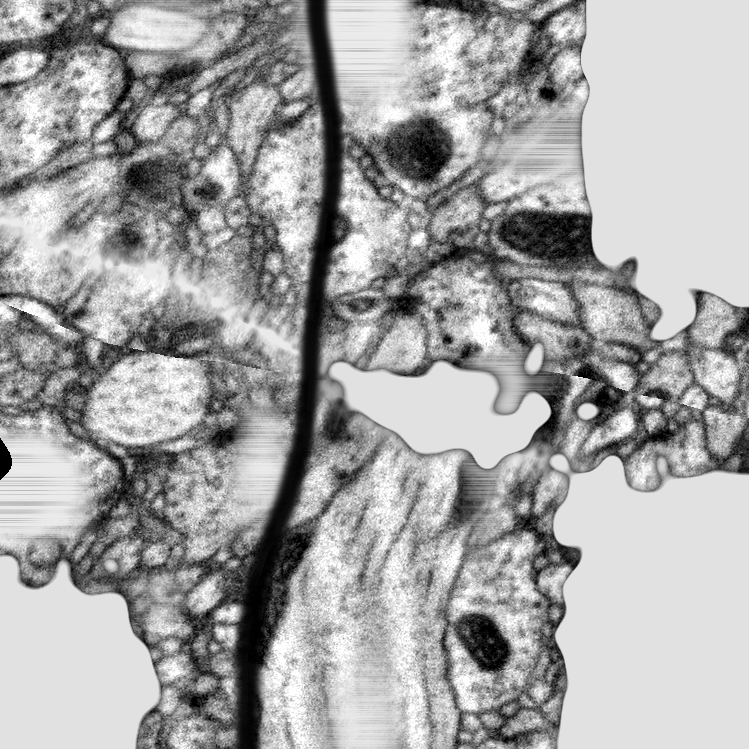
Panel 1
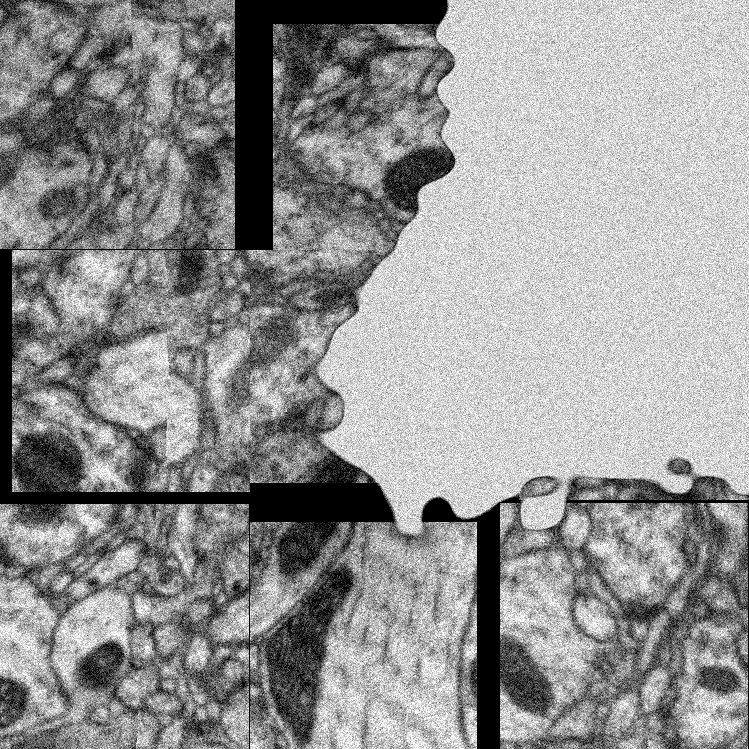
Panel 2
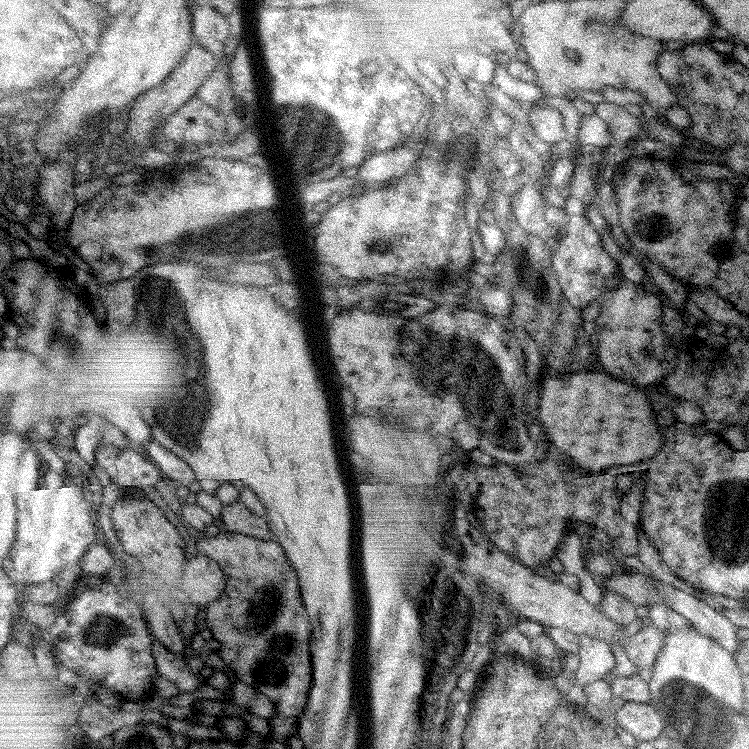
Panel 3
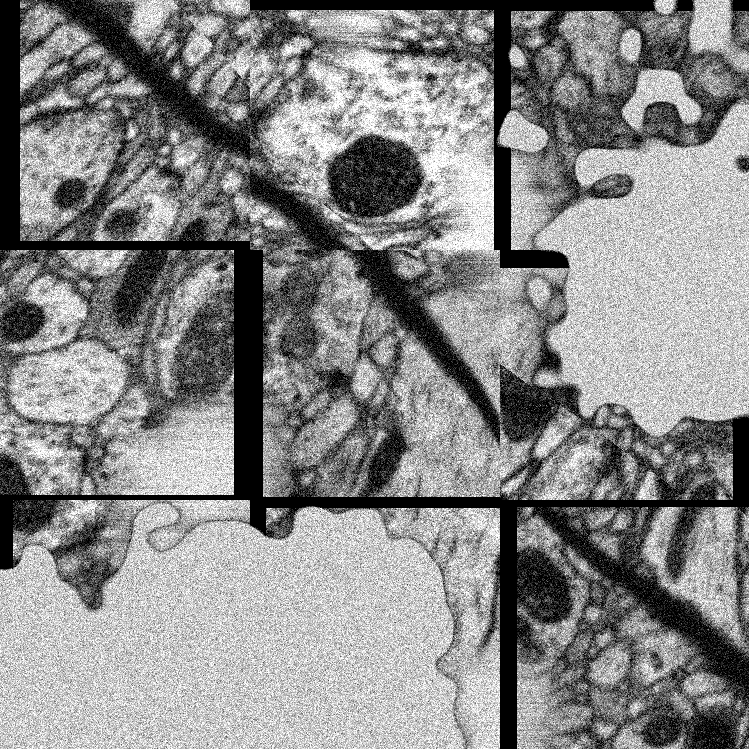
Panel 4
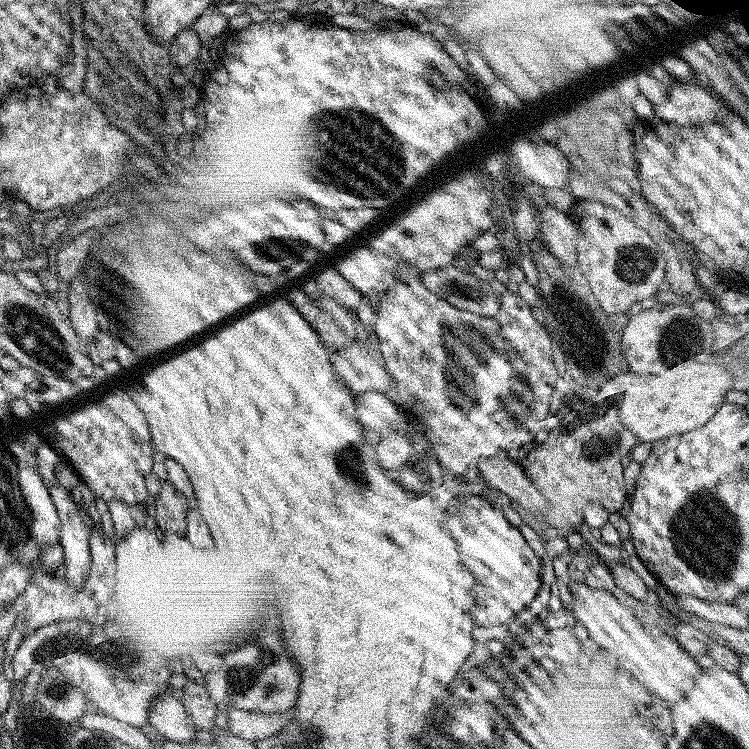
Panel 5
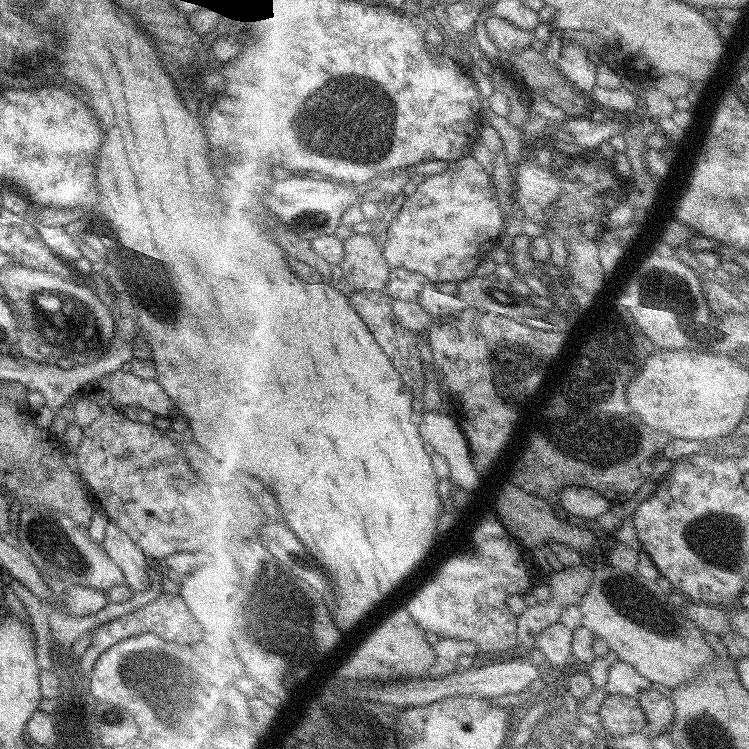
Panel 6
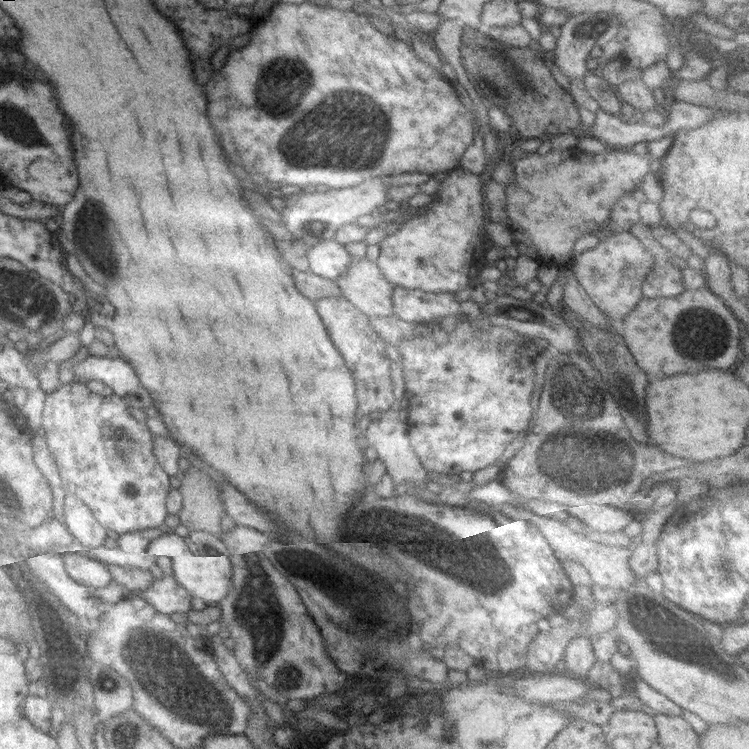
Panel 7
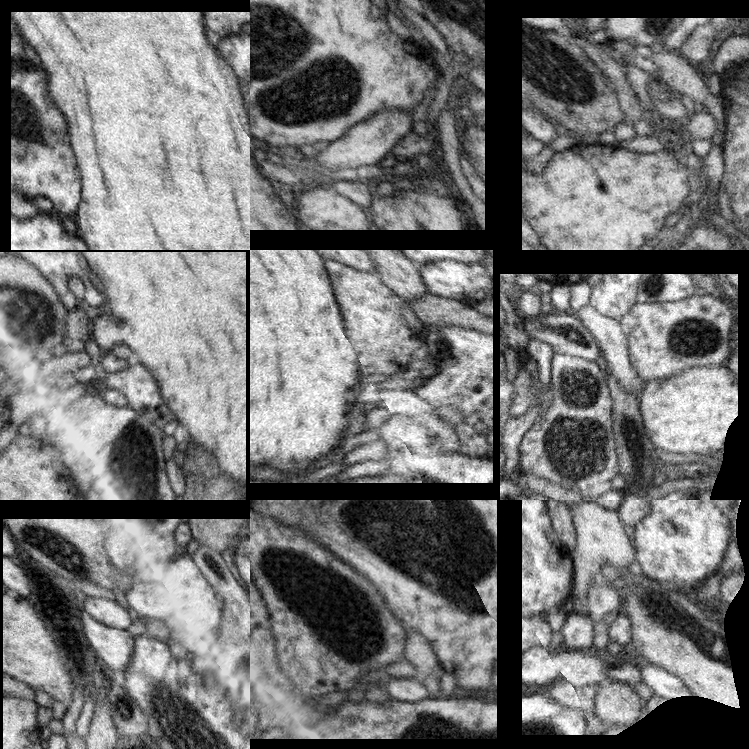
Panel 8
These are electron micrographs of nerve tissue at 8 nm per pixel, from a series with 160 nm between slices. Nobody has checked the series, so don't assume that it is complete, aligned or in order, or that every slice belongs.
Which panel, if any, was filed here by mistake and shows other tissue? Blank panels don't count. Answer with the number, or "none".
none

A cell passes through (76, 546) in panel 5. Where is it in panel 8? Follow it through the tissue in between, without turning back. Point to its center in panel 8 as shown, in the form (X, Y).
(120, 552)

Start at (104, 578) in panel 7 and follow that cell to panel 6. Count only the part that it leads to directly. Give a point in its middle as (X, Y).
(80, 601)

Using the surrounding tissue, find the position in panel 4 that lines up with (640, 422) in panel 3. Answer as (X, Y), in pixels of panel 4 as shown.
(41, 384)

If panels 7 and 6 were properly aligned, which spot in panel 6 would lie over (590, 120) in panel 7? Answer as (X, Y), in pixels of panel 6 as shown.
(609, 116)

